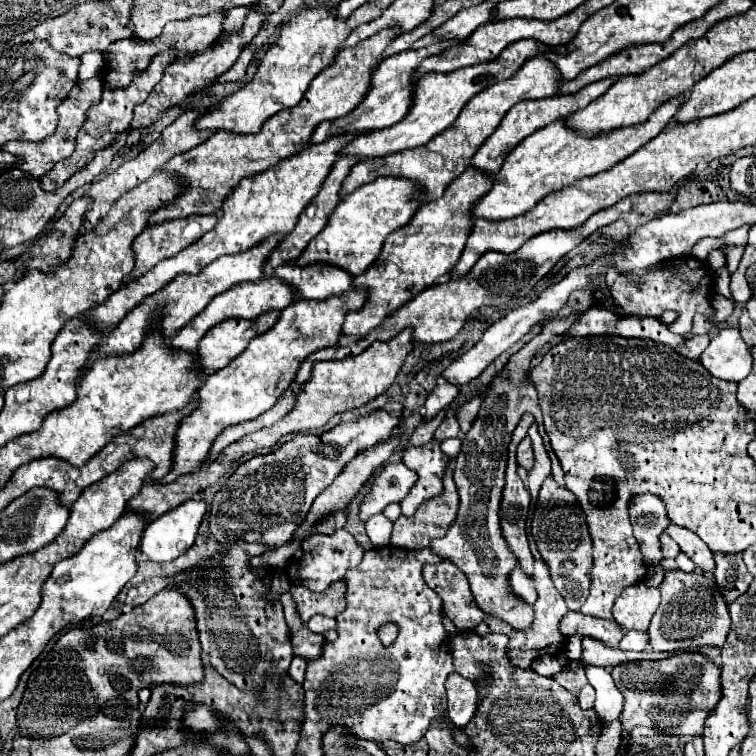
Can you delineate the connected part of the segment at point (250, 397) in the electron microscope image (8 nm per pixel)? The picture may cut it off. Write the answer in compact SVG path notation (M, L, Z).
M351 288L349 292L341 296L331 296L329 300L307 300L305 304L289 304L285 310L281 310L281 318L273 328L269 328L261 336L255 336L249 346L225 368L207 376L205 384L201 384L193 396L199 404L177 426L171 470L161 480L161 484L169 484L181 474L201 468L201 464L209 456L215 438L227 426L243 424L257 418L261 412L267 412L277 402L277 398L291 386L293 376L297 374L297 364L301 364L305 356L319 348L335 346L341 338L345 314L361 308L363 302L365 292Z

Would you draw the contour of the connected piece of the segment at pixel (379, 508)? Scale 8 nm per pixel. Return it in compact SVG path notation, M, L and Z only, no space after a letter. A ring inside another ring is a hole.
M403 462L387 464L381 470L381 474L375 476L363 502L359 504L361 522L367 522L373 514L383 512L387 504L401 502L407 496L413 482L415 482L415 472L409 470Z

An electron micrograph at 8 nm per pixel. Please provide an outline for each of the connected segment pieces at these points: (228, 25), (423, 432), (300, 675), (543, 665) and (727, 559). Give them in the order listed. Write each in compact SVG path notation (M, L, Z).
M231 8L225 16L225 32L237 32L245 20L245 16L249 14L249 8Z
M442 410L433 419L427 420L427 422L421 422L421 424L415 428L413 436L407 440L407 444L409 444L409 446L423 446L425 442L431 442L431 438L433 438L433 432L437 430L443 421L443 415L445 415L444 410Z
M295 656L293 662L291 662L291 666L289 666L289 676L291 676L297 684L303 684L303 680L305 680L305 668L307 668L307 662L305 662L303 658Z
M541 656L539 660L535 660L531 664L531 668L541 674L541 676L555 676L559 674L565 666L567 666L567 658L565 656Z
M715 554L715 578L719 588L725 592L725 600L733 602L737 600L741 594L747 592L749 584L753 582L753 576L749 576L741 554L733 554L733 556L723 556L723 554Z

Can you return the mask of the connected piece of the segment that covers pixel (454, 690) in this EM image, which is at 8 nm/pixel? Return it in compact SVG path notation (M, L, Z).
M451 672L447 682L447 714L455 726L467 726L475 714L477 688L471 680Z

